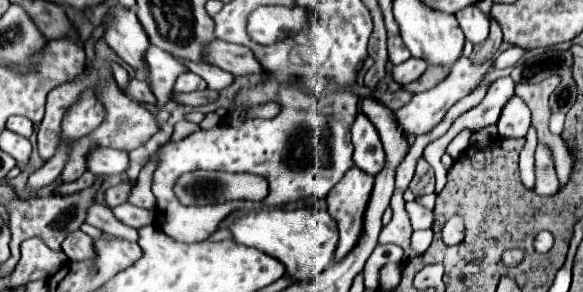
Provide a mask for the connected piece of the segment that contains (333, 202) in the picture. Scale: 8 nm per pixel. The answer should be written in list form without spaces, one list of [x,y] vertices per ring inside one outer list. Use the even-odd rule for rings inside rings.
[[[352,166],[344,178],[330,190],[326,202],[328,212],[338,222],[340,240],[336,248],[334,260],[340,260],[350,252],[350,248],[358,242],[358,236],[362,232],[362,216],[372,192],[374,178],[366,172],[362,172],[358,166]]]

